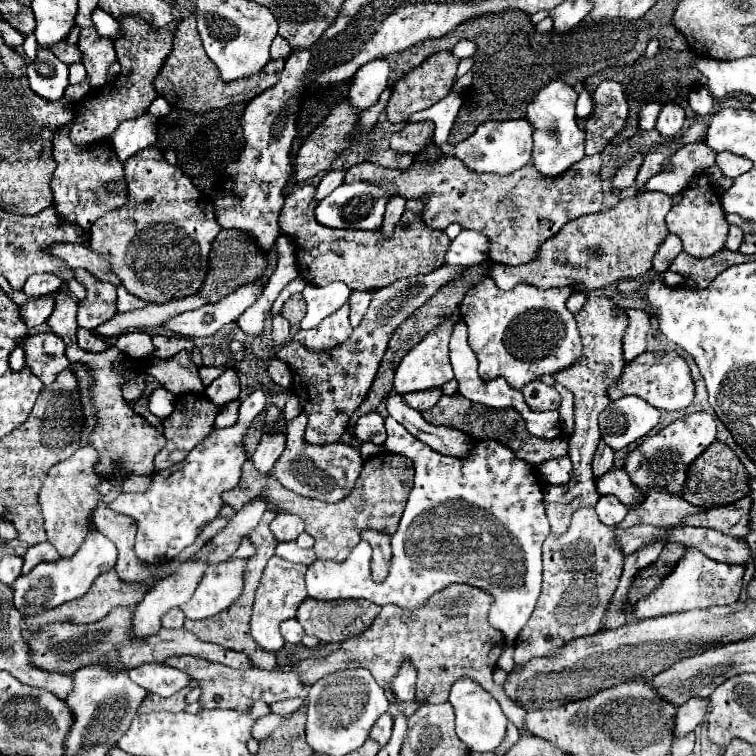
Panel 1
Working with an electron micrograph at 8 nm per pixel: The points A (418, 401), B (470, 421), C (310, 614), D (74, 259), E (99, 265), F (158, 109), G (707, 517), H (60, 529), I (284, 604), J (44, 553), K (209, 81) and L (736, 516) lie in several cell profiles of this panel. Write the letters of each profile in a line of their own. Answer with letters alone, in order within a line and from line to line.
A
B
C
D E
F
G L
H
I
J
K

